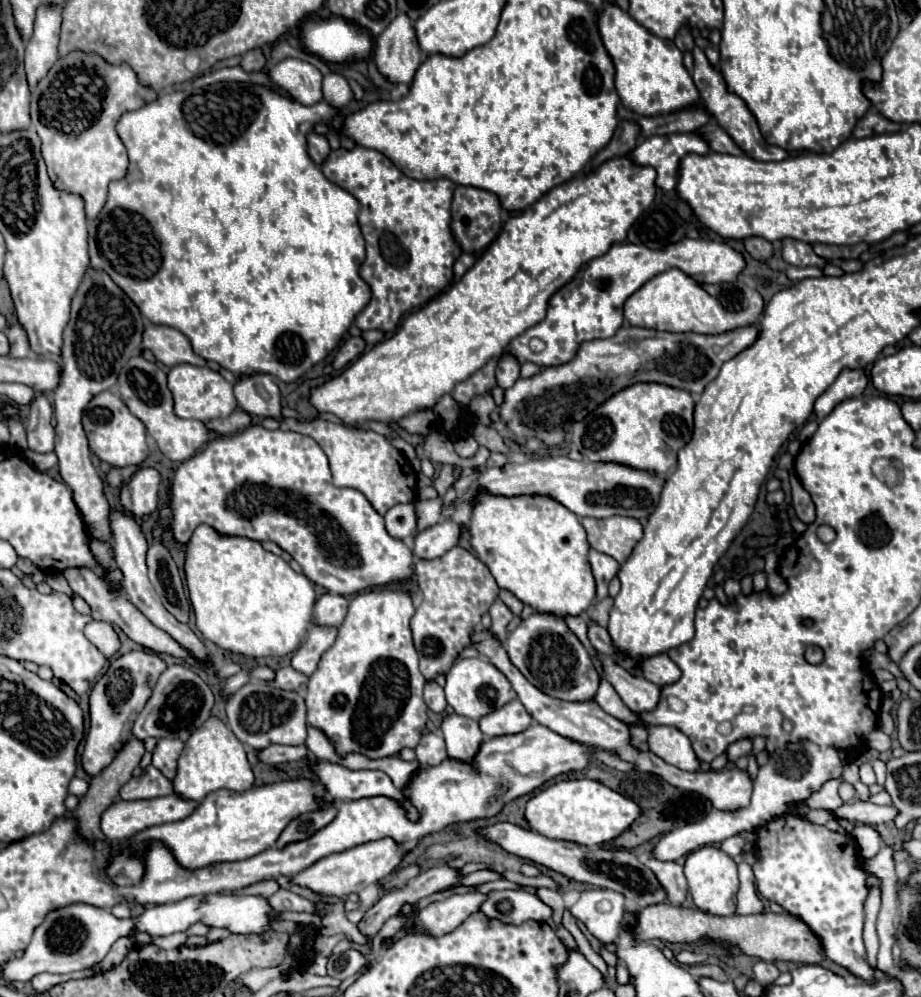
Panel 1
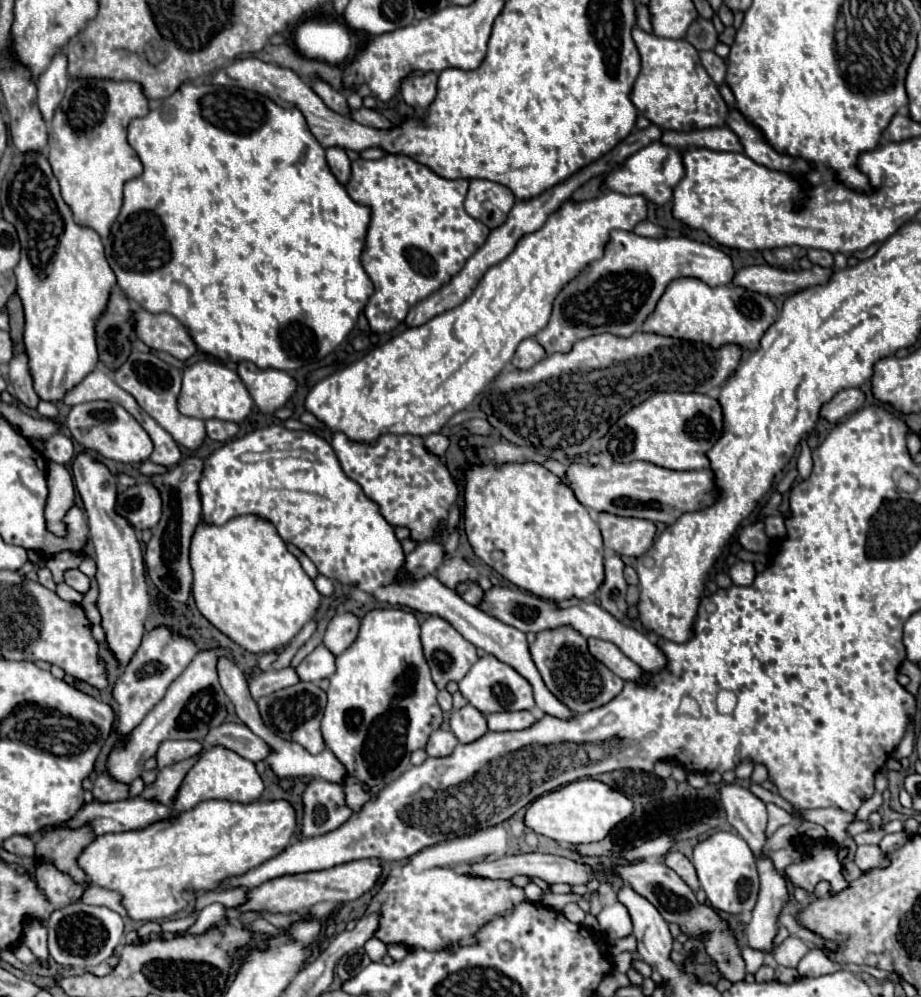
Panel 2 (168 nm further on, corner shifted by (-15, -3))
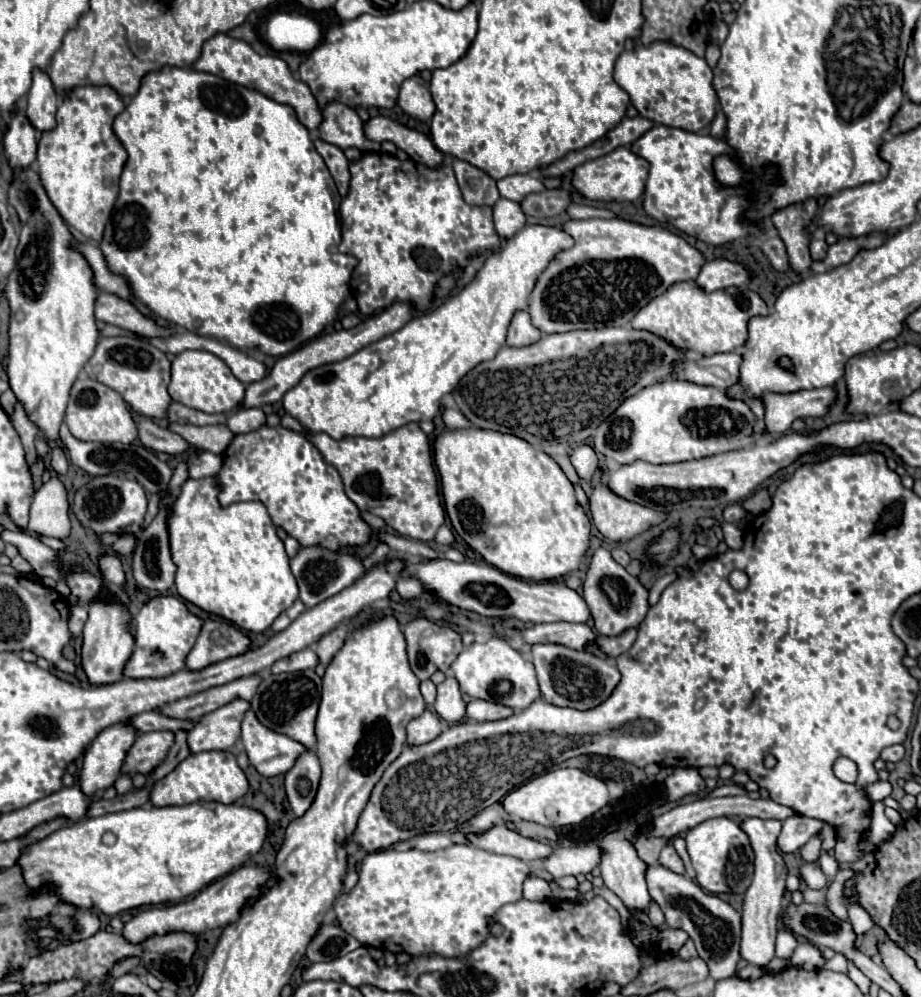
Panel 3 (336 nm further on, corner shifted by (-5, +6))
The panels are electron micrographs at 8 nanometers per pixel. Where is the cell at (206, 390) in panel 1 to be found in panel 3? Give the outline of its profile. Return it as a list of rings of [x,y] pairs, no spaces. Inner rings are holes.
[[[185,350],[175,356],[171,364],[171,384],[169,396],[175,402],[181,402],[189,408],[207,412],[207,414],[227,414],[235,410],[245,398],[245,386],[233,376],[229,366],[211,352]]]

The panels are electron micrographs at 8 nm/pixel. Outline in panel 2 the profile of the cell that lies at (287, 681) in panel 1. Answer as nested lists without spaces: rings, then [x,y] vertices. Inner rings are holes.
[[[285,667],[285,669],[269,669],[263,673],[257,673],[251,681],[249,681],[249,693],[251,697],[257,701],[259,697],[267,695],[267,693],[275,693],[279,689],[285,689],[289,685],[299,683],[299,677],[295,673],[293,667]]]

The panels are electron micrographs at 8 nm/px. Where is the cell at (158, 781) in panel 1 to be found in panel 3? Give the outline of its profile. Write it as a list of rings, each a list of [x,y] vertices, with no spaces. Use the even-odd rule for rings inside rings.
[[[233,700],[233,704],[225,704],[225,708],[217,708],[217,712],[199,718],[197,726],[187,736],[189,750],[234,751],[236,744],[240,743],[241,718],[249,708],[249,702]]]

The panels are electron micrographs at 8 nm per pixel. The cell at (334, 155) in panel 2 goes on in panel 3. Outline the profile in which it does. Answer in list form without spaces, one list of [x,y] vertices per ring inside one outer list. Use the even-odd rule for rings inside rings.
[[[321,138],[315,140],[315,148],[321,154],[321,158],[325,160],[325,164],[327,164],[327,168],[329,168],[329,172],[337,184],[339,194],[345,196],[345,192],[349,188],[349,160],[345,158],[343,150],[321,140]]]

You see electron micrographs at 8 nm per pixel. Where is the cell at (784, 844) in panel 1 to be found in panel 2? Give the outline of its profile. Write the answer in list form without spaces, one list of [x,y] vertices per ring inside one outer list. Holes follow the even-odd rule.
[[[807,843],[803,849],[807,853],[803,861],[785,869],[785,875],[789,881],[793,881],[793,885],[805,887],[809,893],[813,893],[819,881],[829,881],[833,893],[847,887],[835,847],[827,847],[825,843]]]

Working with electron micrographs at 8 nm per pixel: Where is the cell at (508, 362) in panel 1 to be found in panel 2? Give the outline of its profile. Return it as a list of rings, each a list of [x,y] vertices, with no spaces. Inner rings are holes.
[[[529,337],[529,339],[523,339],[515,351],[515,357],[513,357],[513,367],[517,369],[529,369],[533,367],[537,361],[541,361],[545,357],[545,349],[535,341],[535,337]]]

